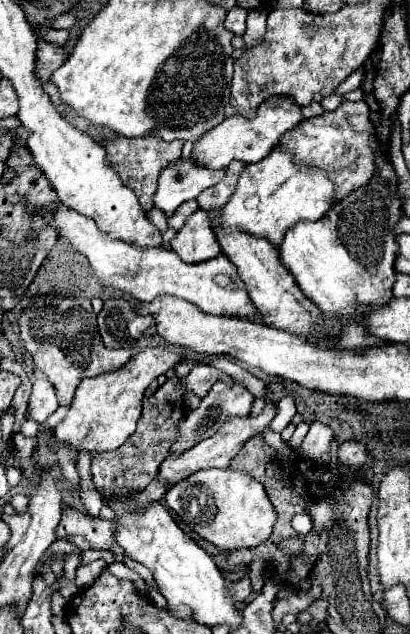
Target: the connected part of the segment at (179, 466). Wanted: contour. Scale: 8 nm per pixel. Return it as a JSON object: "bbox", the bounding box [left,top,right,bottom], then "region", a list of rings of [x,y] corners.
{"bbox":[159,400,277,486],"region":[[[269,400],[265,402],[265,408],[259,416],[245,416],[245,418],[233,418],[233,420],[227,420],[217,434],[213,434],[211,438],[207,440],[201,440],[199,444],[195,444],[189,452],[183,452],[181,456],[169,456],[163,464],[161,464],[161,470],[159,470],[159,478],[167,482],[167,486],[171,486],[173,482],[179,482],[181,478],[187,478],[191,476],[193,472],[199,472],[199,470],[205,470],[205,468],[227,468],[229,462],[233,460],[233,456],[245,446],[247,440],[251,440],[253,436],[261,434],[269,424],[271,420],[275,418],[277,414],[277,402]]]}

